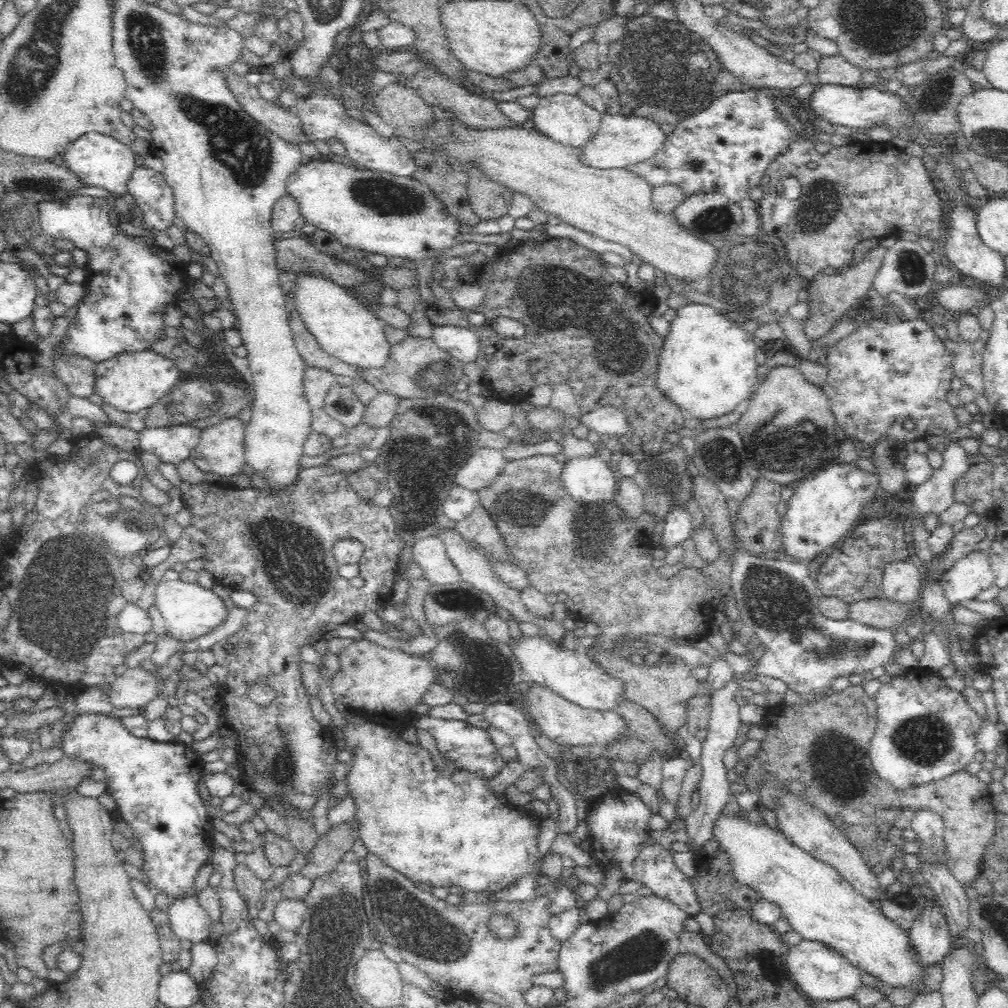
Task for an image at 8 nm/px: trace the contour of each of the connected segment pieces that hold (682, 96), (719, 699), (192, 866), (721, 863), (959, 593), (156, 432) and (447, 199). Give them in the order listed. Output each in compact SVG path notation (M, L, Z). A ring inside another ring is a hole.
M647 12L626 20L625 33L604 51L612 65L607 76L618 89L620 112L654 121L665 134L686 116L702 112L727 92L760 89L728 73L701 36L680 22L662 21Z
M734 680L728 682L724 690L718 690L712 698L712 712L708 726L708 737L702 744L701 767L702 779L696 787L696 801L694 810L685 818L685 829L688 833L688 840L685 843L694 846L694 851L702 849L702 846L710 840L714 822L718 814L722 812L724 805L730 800L730 786L726 779L727 769L723 764L724 754L728 748L733 746L734 740L739 737L739 712L735 707L734 699L738 696L740 689L737 689Z
M82 714L63 734L63 752L68 757L78 757L90 763L92 767L101 767L105 771L106 791L116 801L114 809L117 821L128 833L134 834L142 844L143 871L150 877L151 883L168 894L170 898L180 898L186 894L196 895L192 880L198 868L206 863L208 852L214 842L215 823L206 812L204 803L196 795L196 784L201 774L199 755L191 746L177 742L157 743L146 738L132 736L122 727L120 720L104 714Z
M718 850L717 856L709 860L708 866L702 866L702 872L691 880L701 910L712 918L719 912L734 908L748 911L758 899L756 891L736 883L736 879L732 878L728 855L722 850Z
M969 552L954 562L947 570L937 574L945 597L955 605L958 600L968 600L994 585L994 573L987 552Z
M191 424L146 427L139 432L138 446L140 450L156 455L162 463L178 466L188 459L200 433L201 429Z
M410 151L414 157L416 170L410 174L412 179L430 187L440 200L443 210L452 216L460 226L474 227L481 219L472 211L468 201L466 184L469 176L464 171L454 171L448 167L444 155L428 151Z

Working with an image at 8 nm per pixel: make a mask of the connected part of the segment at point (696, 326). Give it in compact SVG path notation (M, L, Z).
M687 302L683 307L677 308L676 318L670 322L669 333L664 338L656 387L671 403L678 408L686 408L691 412L690 416L698 420L710 420L732 412L741 400L746 397L750 400L756 390L758 377L762 376L755 360L757 346L753 338L752 334L726 317L722 311L703 303Z

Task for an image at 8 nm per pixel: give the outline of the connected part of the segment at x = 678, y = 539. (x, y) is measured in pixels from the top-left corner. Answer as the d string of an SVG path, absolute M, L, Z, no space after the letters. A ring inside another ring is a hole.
M684 506L672 507L666 515L664 530L661 533L660 548L668 550L674 546L682 545L686 538L691 538L693 533L692 515Z

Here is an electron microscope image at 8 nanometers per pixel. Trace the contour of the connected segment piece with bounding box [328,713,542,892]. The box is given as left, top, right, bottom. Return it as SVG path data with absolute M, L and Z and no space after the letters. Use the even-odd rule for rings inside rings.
M345 714L346 715L346 726L340 729L331 724L328 728L328 734L331 736L337 736L338 738L344 738L344 744L346 744L346 750L350 750L352 754L352 761L349 766L349 770L346 775L346 788L347 794L352 797L354 801L354 814L355 822L357 823L357 837L362 840L368 852L375 854L380 857L380 860L384 861L384 864L388 865L390 868L400 872L407 879L412 882L424 882L431 887L444 887L448 886L460 886L460 888L465 891L472 892L484 892L492 891L498 892L505 887L508 887L512 883L516 883L519 879L524 879L529 873L539 874L540 864L542 860L538 860L540 857L538 844L538 836L540 835L538 817L533 814L533 812L519 810L514 804L511 804L504 797L496 797L494 793L490 793L484 785L485 778L480 778L470 772L465 772L464 770L459 770L456 768L454 772L447 772L444 770L439 770L436 767L431 754L428 750L422 748L422 746L417 746L405 742L400 736L394 733L390 728L383 726L380 723L374 723L372 721L366 720L364 717L356 714ZM502 810L508 810L512 814L512 818L508 820L496 820L496 818L502 818Z

